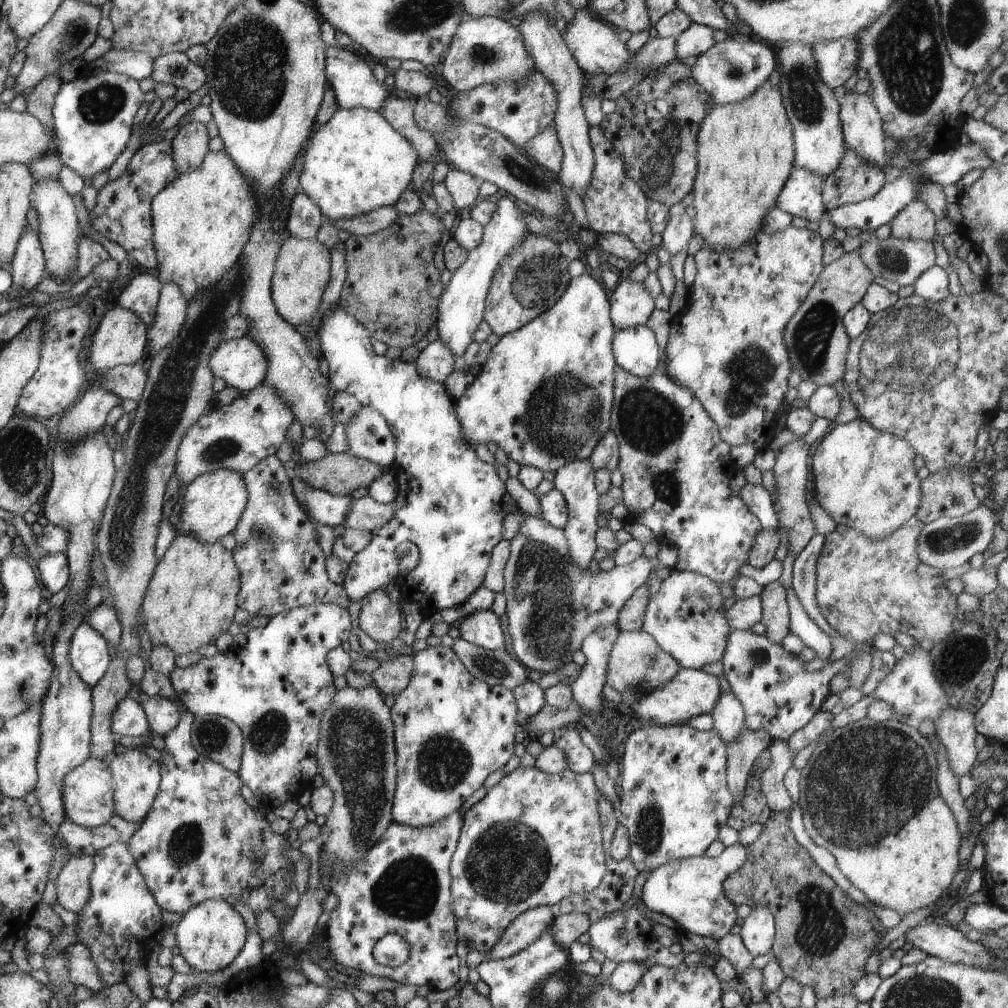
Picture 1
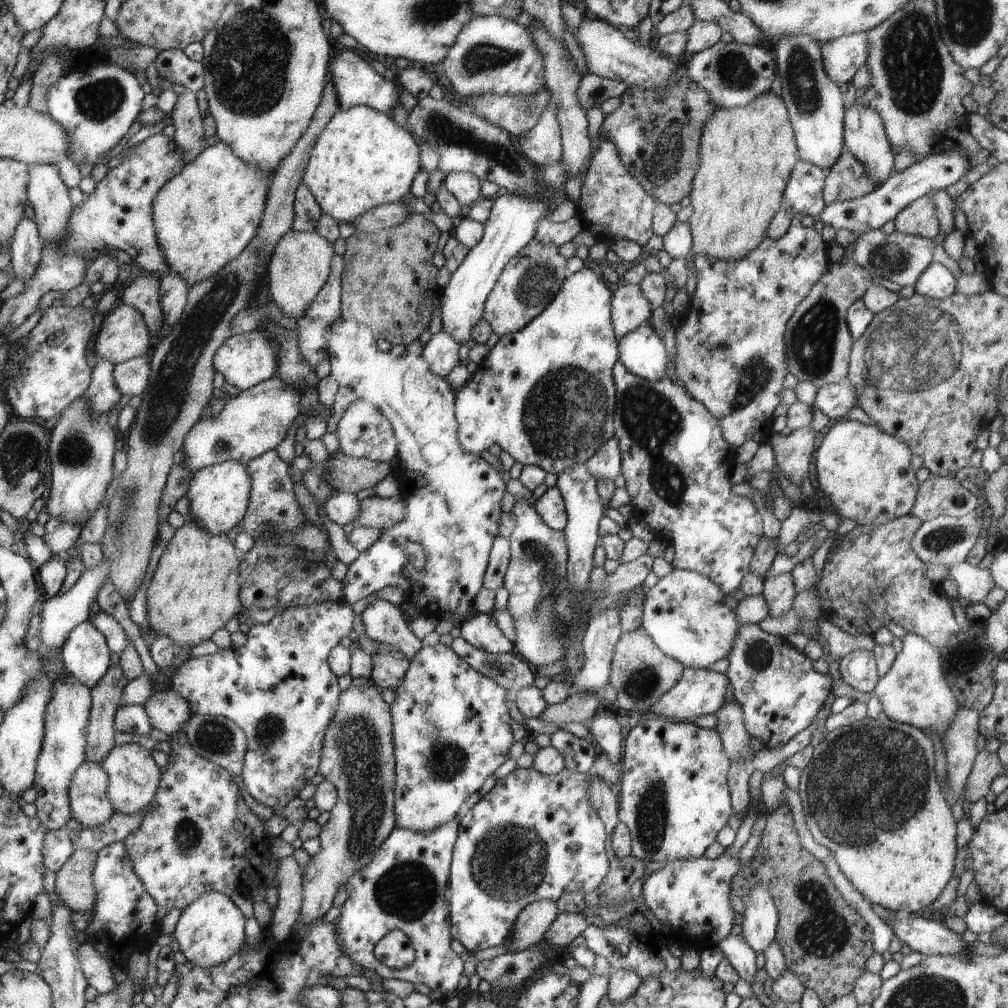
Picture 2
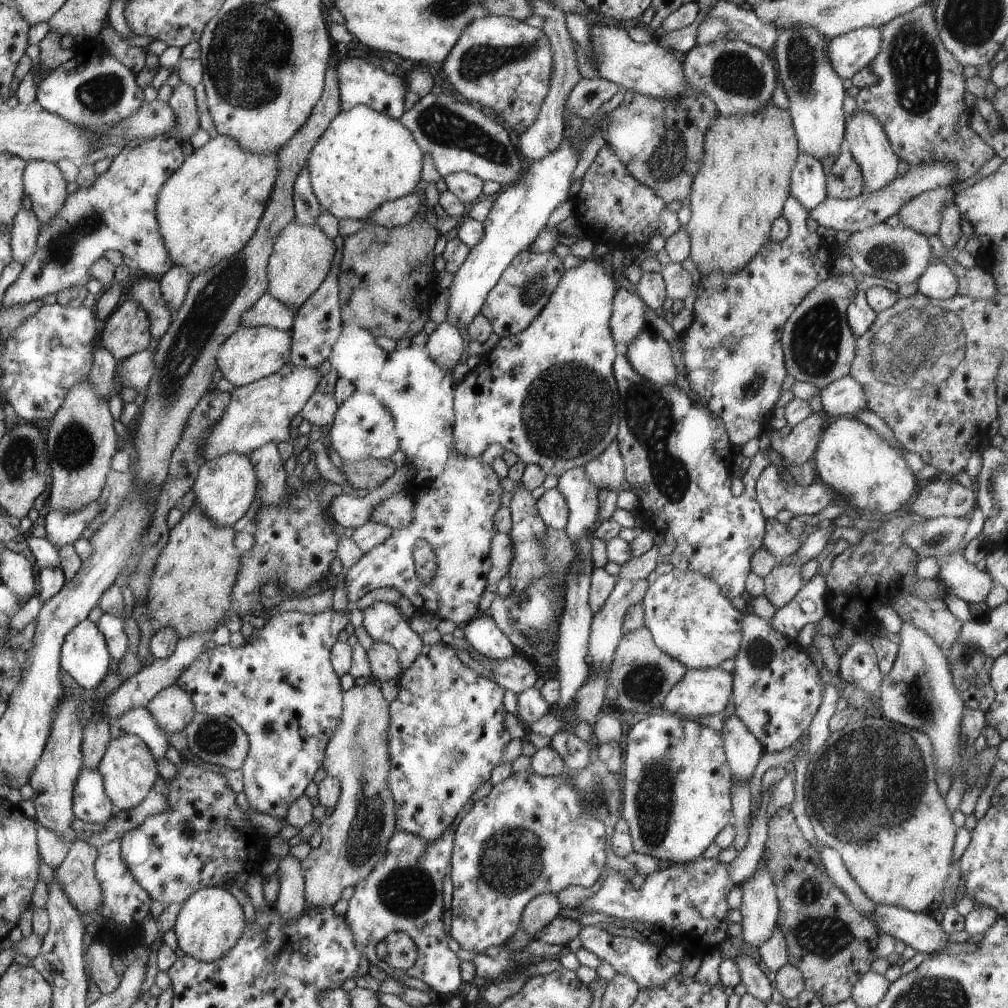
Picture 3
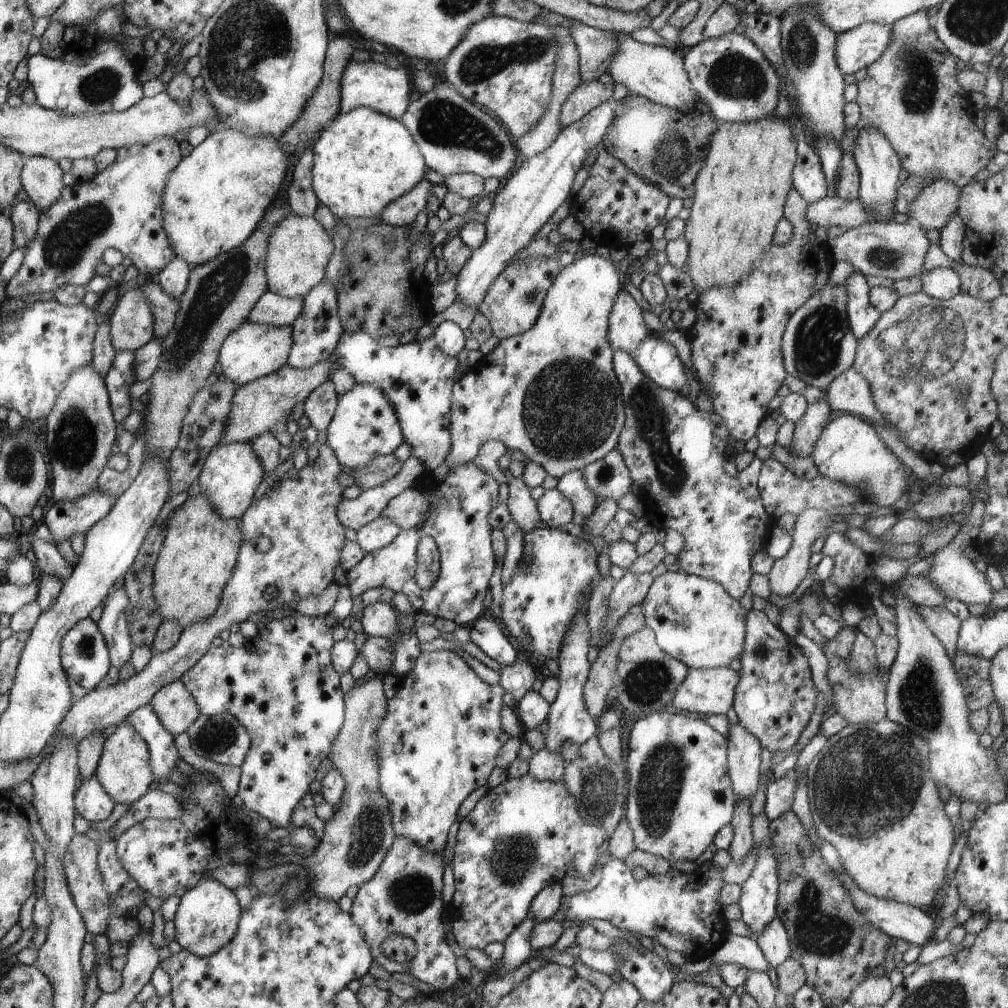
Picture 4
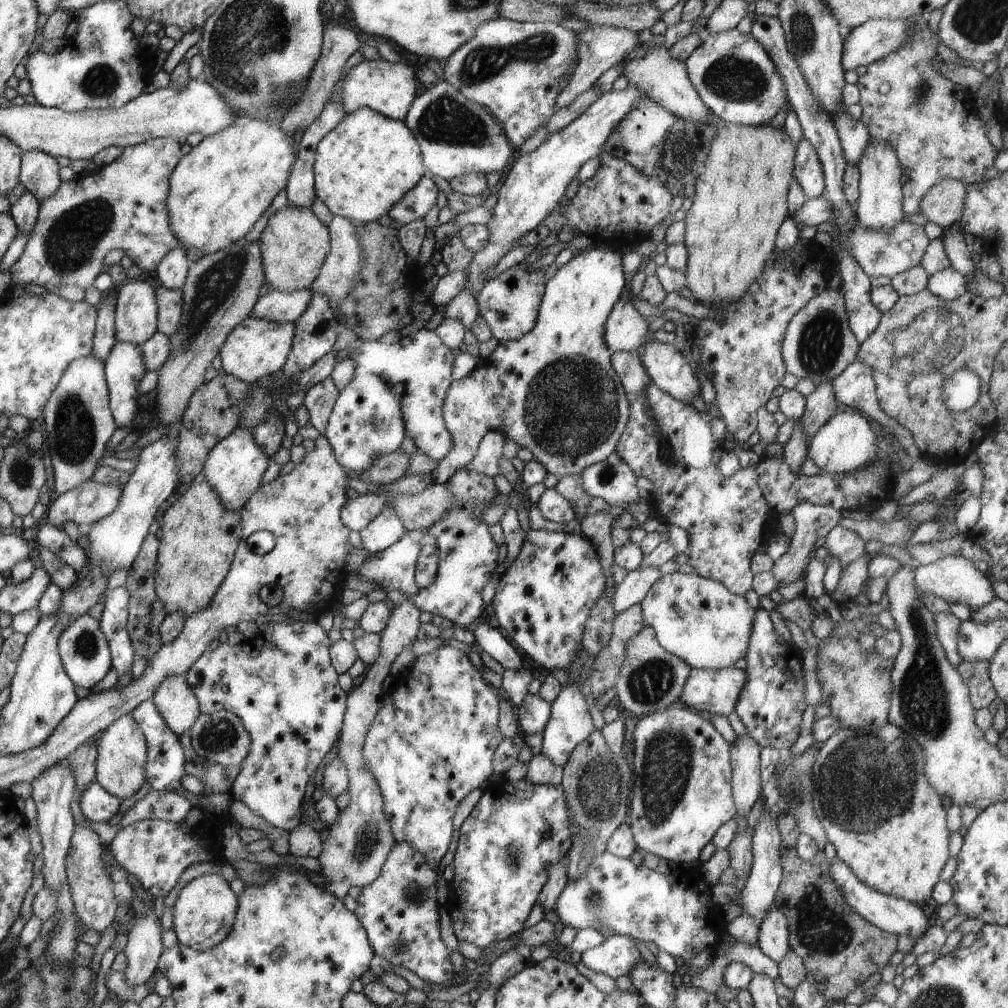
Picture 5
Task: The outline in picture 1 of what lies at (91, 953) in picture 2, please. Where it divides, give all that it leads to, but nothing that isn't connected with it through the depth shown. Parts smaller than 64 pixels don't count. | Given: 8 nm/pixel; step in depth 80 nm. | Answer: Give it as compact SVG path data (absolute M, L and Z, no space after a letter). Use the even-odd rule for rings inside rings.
M77 942L65 949L70 962L70 976L78 986L85 986L93 993L100 992L105 986L99 977L96 965L87 946Z

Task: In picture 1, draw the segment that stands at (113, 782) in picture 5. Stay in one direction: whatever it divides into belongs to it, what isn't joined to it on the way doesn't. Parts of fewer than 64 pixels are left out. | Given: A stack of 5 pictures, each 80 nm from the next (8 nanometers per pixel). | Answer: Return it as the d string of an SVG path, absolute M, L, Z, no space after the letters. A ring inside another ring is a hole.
M130 748L108 760L115 777L116 814L131 823L140 824L154 806L162 784L162 765L150 759L139 748Z

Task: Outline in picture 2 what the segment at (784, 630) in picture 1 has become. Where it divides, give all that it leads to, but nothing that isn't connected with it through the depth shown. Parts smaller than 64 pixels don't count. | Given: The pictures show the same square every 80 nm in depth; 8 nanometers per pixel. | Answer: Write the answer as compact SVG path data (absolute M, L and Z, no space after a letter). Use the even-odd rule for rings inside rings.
M791 573L764 579L761 595L764 597L768 607L768 617L781 617L790 612L797 593Z

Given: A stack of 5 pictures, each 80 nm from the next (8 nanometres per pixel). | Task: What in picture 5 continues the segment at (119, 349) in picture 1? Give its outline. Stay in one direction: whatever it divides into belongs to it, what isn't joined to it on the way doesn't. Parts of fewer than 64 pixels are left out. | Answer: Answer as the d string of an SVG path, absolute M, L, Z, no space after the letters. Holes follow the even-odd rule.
M128 282L117 286L115 336L121 343L141 345L158 328L158 296L148 282Z

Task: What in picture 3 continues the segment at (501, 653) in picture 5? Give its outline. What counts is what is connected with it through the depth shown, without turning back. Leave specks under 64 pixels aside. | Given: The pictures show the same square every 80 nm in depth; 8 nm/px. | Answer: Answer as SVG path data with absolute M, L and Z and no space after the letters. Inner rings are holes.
M479 614L463 626L465 642L479 654L492 660L508 660L516 656L514 644L504 636L496 622L487 615Z

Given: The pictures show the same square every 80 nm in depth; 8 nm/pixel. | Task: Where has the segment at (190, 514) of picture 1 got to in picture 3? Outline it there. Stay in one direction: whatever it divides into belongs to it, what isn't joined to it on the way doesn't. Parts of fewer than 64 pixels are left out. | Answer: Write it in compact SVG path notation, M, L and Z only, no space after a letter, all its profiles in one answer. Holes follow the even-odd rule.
M228 452L213 460L206 460L200 468L199 477L192 488L195 504L202 506L208 517L218 525L233 526L252 506L259 491L259 476L249 456Z

